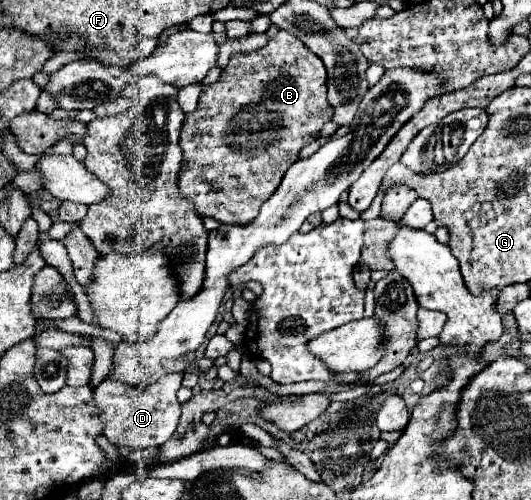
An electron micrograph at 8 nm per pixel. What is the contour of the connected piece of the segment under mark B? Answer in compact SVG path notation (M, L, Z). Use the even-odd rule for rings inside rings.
M279 30L275 38L271 38L263 48L255 50L255 52L249 52L249 54L237 53L227 64L227 68L223 68L219 80L215 84L209 84L203 88L203 94L199 98L199 104L197 104L197 110L191 112L191 114L185 114L185 122L183 122L183 128L181 128L181 138L179 138L179 146L183 150L183 164L181 164L181 172L179 172L179 194L181 198L185 200L191 200L197 214L203 216L203 218L215 218L223 224L247 224L249 220L253 220L257 214L259 214L259 208L263 204L263 200L267 200L267 196L271 196L271 192L275 192L275 188L279 186L279 180L283 180L287 168L297 160L297 154L299 150L313 142L317 136L319 136L319 130L323 128L323 124L331 118L331 106L329 106L329 114L327 114L327 72L325 72L325 64L321 62L319 56L315 56L297 36L293 36L291 32L287 30ZM237 118L253 118L251 122L259 122L261 124L261 148L233 148L229 138L231 138L231 122L235 122Z

